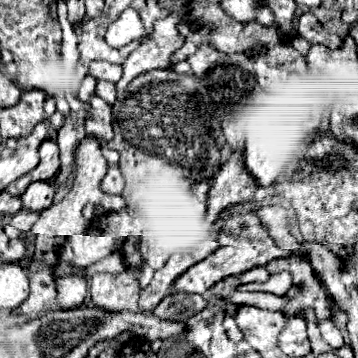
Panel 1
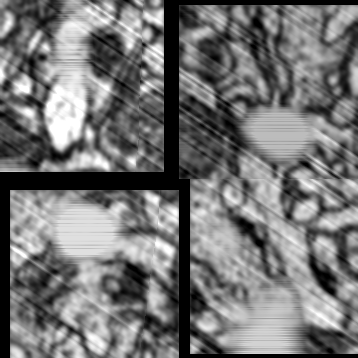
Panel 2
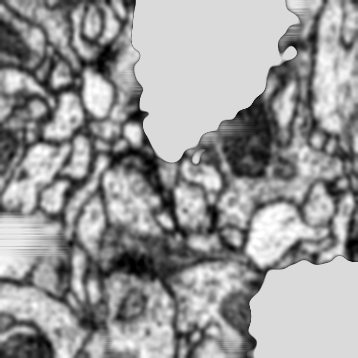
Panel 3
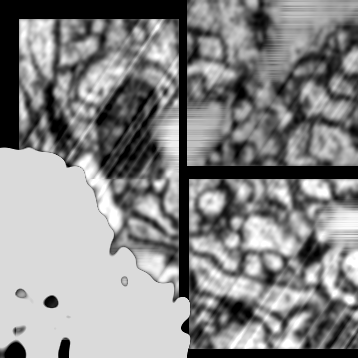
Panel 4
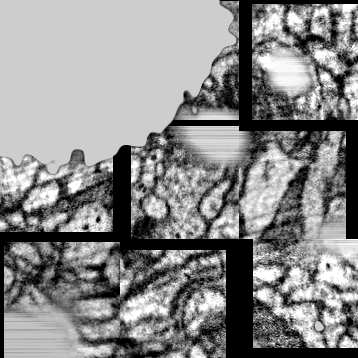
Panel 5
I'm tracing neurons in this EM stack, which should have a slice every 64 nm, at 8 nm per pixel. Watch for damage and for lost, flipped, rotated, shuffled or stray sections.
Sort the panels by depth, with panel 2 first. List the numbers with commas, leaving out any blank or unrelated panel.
2, 1, 5, 4, 3

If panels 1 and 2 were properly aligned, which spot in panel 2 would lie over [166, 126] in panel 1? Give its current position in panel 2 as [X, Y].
[153, 143]

